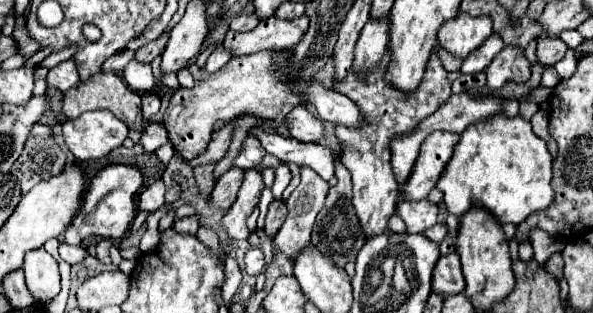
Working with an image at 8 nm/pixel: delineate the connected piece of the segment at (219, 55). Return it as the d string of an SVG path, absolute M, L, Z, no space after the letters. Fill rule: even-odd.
M220 47L220 49L216 49L216 51L210 55L210 59L206 61L204 67L200 67L200 71L204 71L204 73L216 73L216 71L218 71L220 67L224 67L228 61L230 61L230 53L226 53L226 49Z

